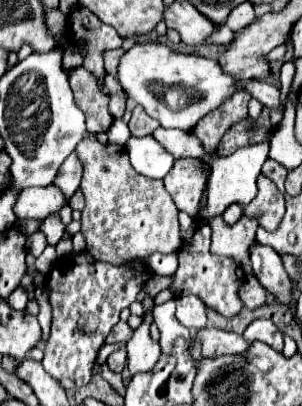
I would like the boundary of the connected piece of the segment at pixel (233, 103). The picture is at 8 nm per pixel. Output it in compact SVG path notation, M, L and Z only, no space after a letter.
M236 90L222 106L206 114L196 128L192 128L192 134L202 142L204 152L208 156L216 156L218 144L222 140L222 134L226 134L234 124L248 118L248 102L250 94L246 90Z

